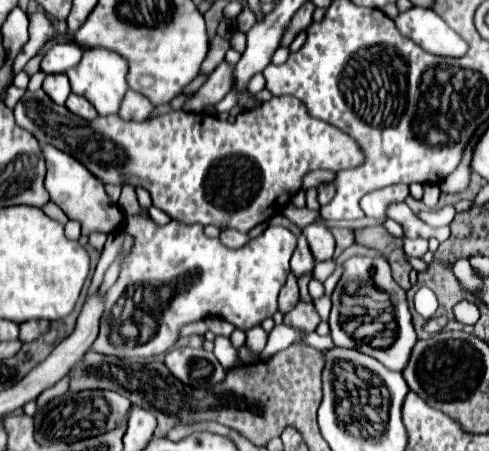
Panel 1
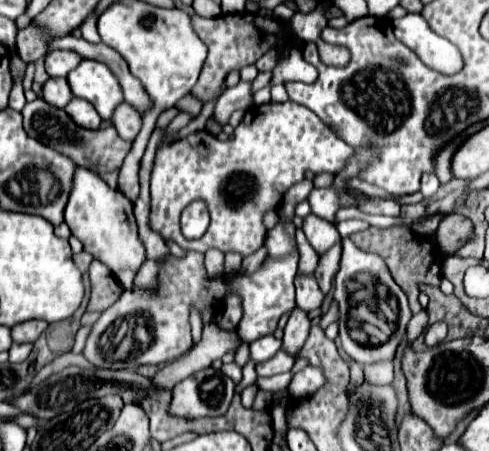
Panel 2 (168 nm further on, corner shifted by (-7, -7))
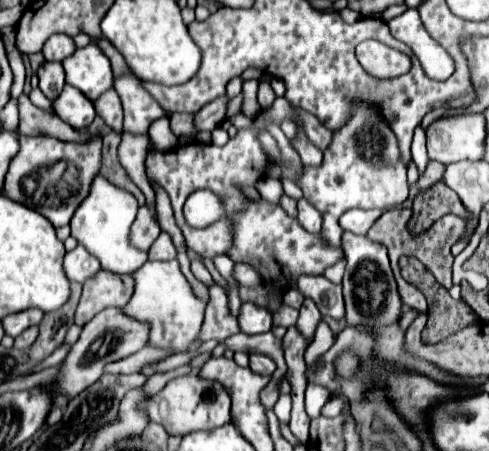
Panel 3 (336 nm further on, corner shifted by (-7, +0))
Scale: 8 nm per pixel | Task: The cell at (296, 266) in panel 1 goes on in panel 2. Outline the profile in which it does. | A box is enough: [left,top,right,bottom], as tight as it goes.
[296,273,324,311]

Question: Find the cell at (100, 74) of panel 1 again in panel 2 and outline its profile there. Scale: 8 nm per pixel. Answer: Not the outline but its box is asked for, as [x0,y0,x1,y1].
[66,59,124,121]

